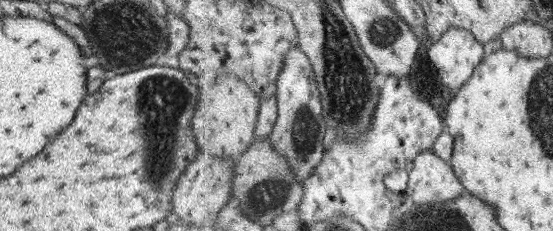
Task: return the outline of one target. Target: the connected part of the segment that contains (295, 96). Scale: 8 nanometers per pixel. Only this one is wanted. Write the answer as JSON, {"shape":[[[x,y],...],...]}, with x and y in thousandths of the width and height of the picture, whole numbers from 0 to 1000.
{"shape":[[[542,195],[530,208],[515,251],[514,294],[506,307],[501,355],[503,515],[492,571],[490,628],[508,658],[524,706],[526,740],[533,740],[537,784],[552,797],[570,745],[586,680],[590,532],[584,511],[586,455],[580,394],[573,377],[571,316],[559,242]]]}

